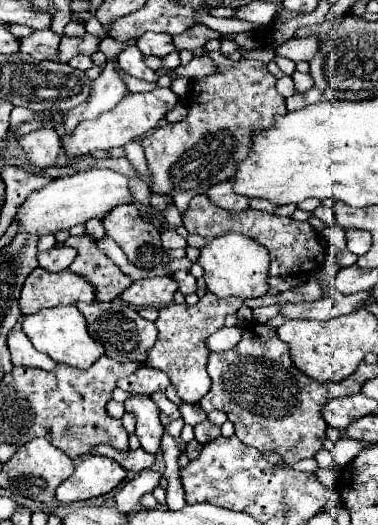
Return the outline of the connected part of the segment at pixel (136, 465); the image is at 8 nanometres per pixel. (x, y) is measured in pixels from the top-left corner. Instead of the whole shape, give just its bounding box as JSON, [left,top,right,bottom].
[92,445,154,471]

